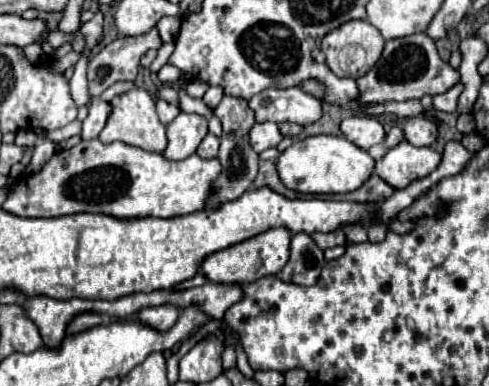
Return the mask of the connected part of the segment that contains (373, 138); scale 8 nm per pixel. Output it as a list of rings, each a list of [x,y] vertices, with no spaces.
[[[358,114],[358,116],[346,118],[342,120],[340,130],[346,140],[360,146],[362,150],[368,150],[370,146],[384,142],[384,128],[374,116]]]

